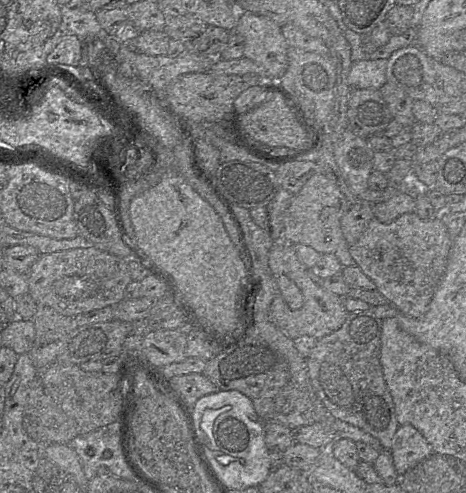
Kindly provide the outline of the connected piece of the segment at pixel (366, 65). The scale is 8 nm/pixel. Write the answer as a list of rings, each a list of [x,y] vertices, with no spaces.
[[[387,59],[360,60],[352,63],[348,83],[351,89],[377,89],[386,82]]]

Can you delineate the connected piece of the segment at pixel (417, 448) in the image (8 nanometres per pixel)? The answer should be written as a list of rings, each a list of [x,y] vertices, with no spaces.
[[[409,424],[398,427],[389,452],[400,477],[433,454],[426,439]]]

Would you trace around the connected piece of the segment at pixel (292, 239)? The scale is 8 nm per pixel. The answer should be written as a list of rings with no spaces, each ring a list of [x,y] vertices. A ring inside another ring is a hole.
[[[324,174],[309,178],[302,189],[293,195],[284,212],[283,240],[289,244],[304,244],[320,254],[334,254],[343,267],[354,266],[349,245],[341,229],[341,218],[350,208],[339,187]]]

